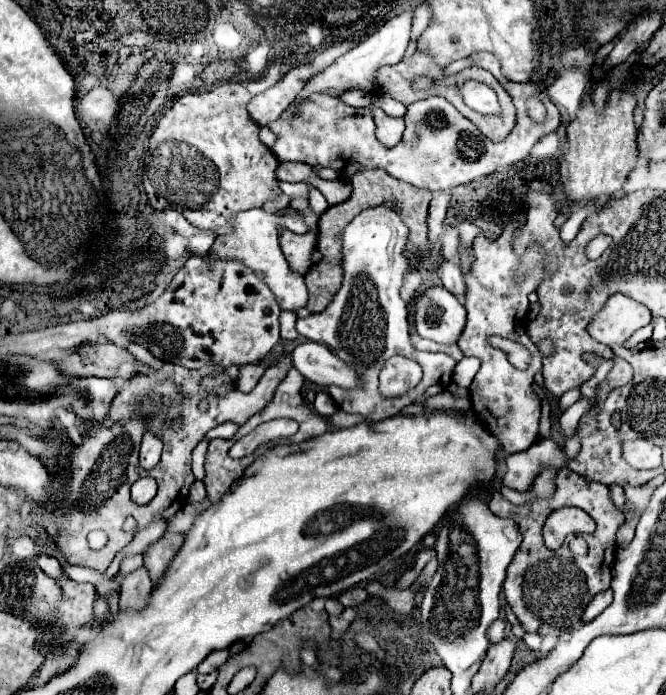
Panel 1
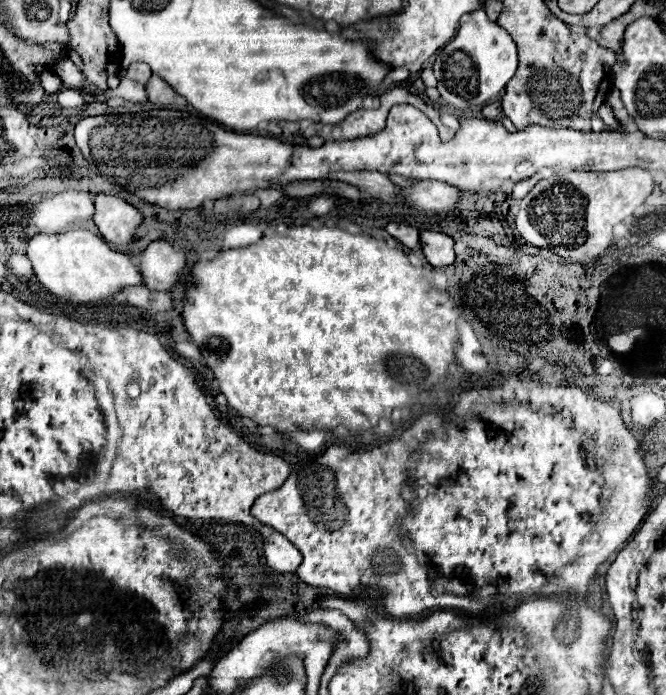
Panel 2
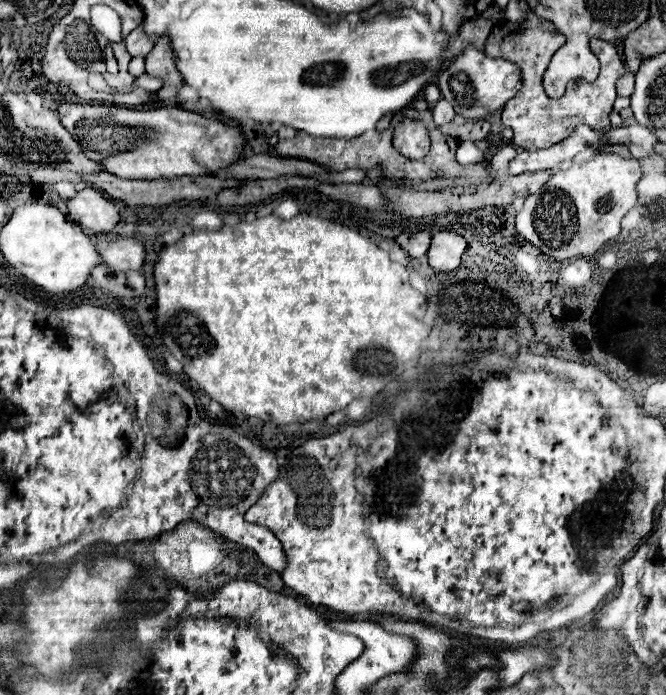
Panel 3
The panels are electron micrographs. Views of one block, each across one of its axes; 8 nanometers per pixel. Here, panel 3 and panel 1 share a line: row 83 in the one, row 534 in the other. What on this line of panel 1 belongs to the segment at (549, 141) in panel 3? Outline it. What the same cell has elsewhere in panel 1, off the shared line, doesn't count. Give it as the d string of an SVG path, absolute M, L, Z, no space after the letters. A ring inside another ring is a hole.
M562 468L556 476L556 492L552 498L514 506L506 498L502 498L500 492L494 492L488 506L492 514L512 518L518 528L522 526L524 540L512 564L508 566L508 576L504 582L506 602L520 620L522 628L526 632L540 632L542 636L546 636L578 624L584 606L594 598L594 594L610 588L612 566L606 564L606 550L616 548L616 532L624 524L624 514L614 506L610 488L600 482L590 482L568 468ZM564 506L584 508L596 520L596 532L588 538L570 536L566 544L562 544L562 548L552 552L542 542L542 526L550 512Z

